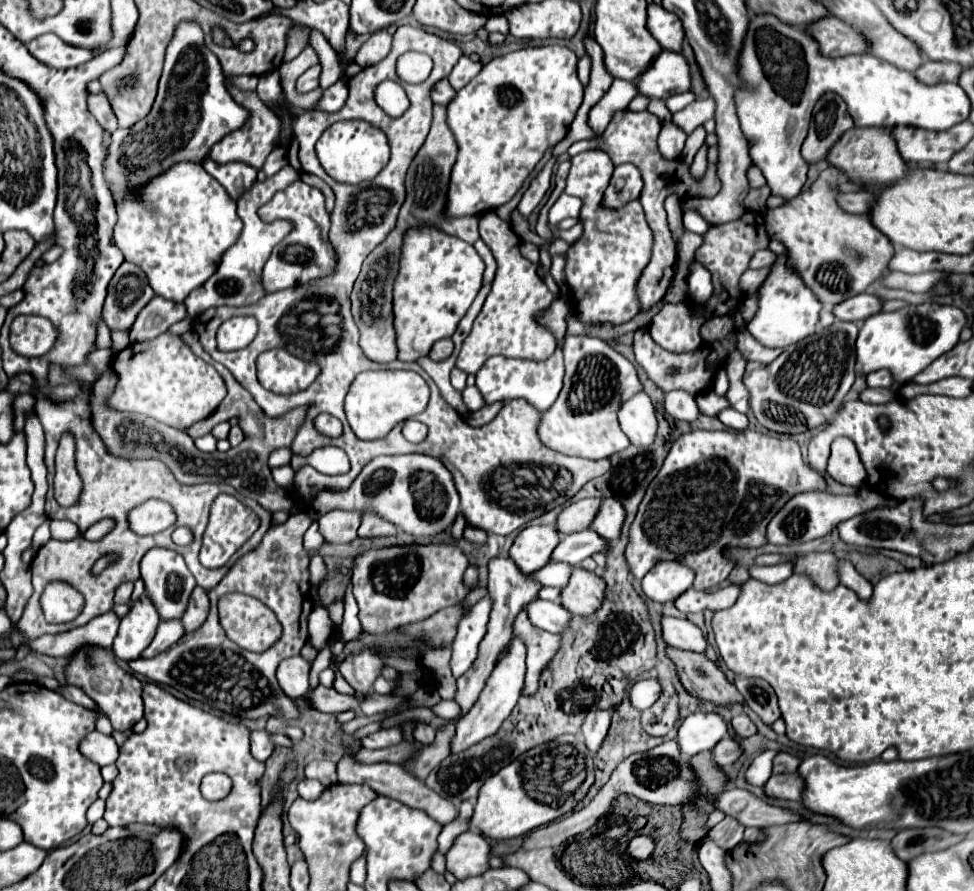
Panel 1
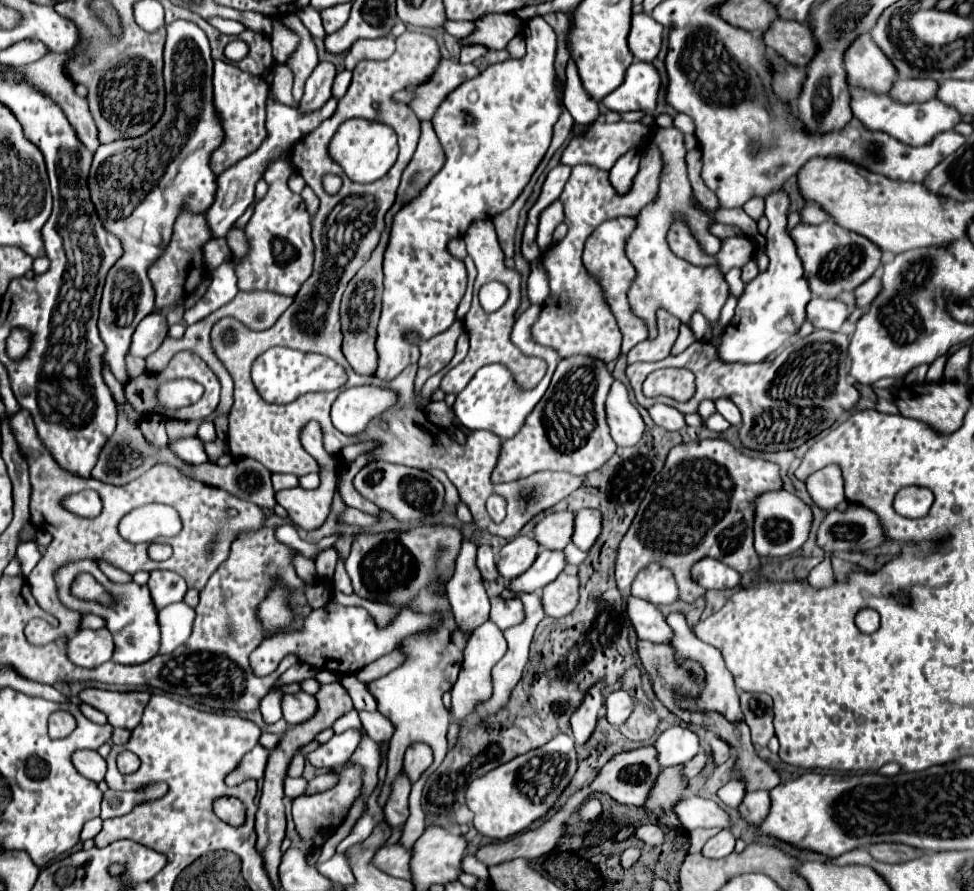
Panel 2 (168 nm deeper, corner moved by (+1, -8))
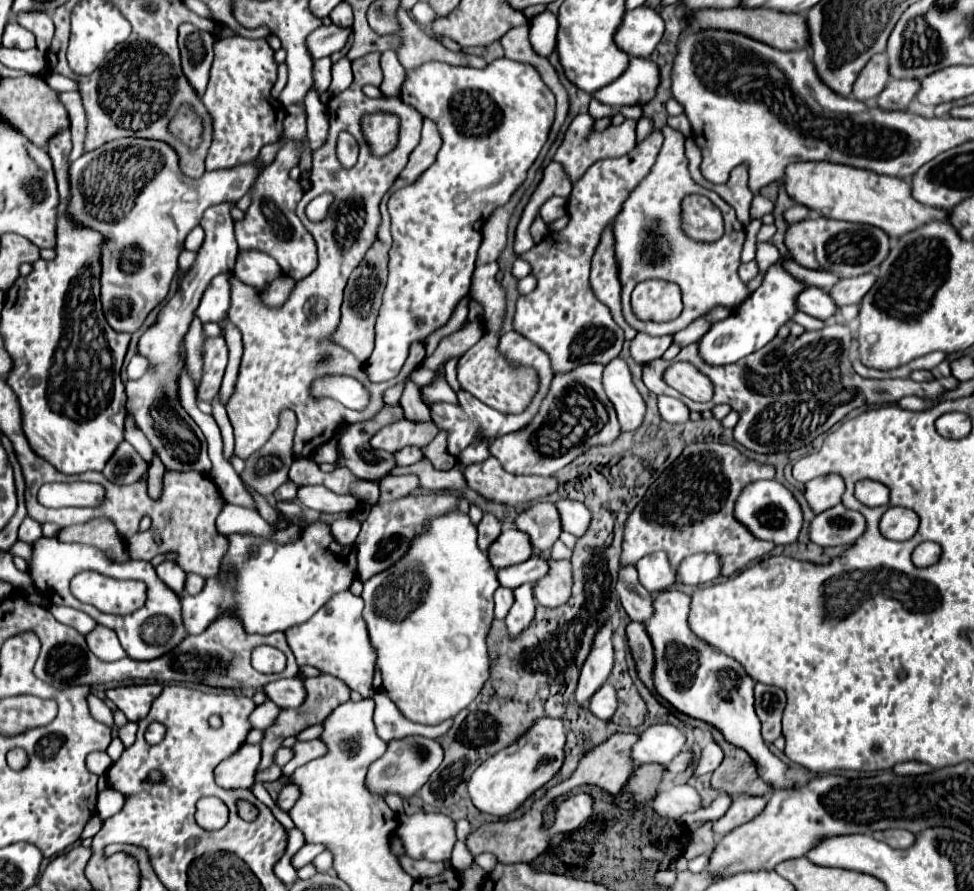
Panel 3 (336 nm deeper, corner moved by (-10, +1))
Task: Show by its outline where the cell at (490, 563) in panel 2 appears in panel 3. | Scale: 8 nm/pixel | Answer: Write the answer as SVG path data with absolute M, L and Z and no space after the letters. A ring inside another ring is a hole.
M484 514L478 524L478 546L482 552L488 550L490 542L494 542L500 534L500 520L492 514Z

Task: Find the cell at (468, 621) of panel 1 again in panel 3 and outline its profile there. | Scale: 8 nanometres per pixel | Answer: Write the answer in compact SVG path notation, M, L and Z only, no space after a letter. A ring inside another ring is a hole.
M376 692L374 694L374 702L376 702L376 712L374 712L374 722L376 722L376 730L378 730L378 736L384 740L384 742L390 742L394 738L402 738L402 736L408 736L408 734L418 734L418 736L428 736L428 738L438 738L442 736L452 720L446 720L442 724L438 724L434 730L426 730L426 726L422 724L414 724L410 720L406 720L400 710L394 706L394 702L390 698L386 698L384 694Z

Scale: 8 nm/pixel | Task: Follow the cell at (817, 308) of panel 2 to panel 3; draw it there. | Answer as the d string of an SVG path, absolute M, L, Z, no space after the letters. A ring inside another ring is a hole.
M808 286L806 290L802 290L802 294L798 294L798 310L826 322L836 314L836 304L826 290Z

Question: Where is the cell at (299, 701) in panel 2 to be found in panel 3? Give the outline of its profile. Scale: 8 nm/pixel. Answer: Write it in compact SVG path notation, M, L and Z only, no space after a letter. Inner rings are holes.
M288 678L288 680L276 680L268 682L262 692L270 702L274 702L280 708L298 708L302 700L306 698L306 690L300 678Z

